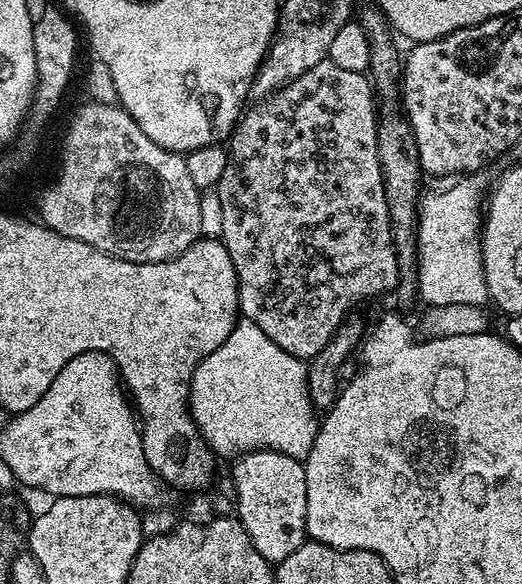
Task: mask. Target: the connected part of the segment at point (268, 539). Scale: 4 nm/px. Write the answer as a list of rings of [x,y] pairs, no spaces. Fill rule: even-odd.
[[[257,450],[243,453],[235,461],[232,468],[232,480],[236,483],[236,512],[240,524],[250,534],[250,542],[254,542],[254,550],[262,554],[269,564],[275,566],[281,564],[298,546],[302,546],[309,539],[306,530],[306,470],[303,463],[294,458],[290,458],[281,452],[269,452],[267,450]]]

